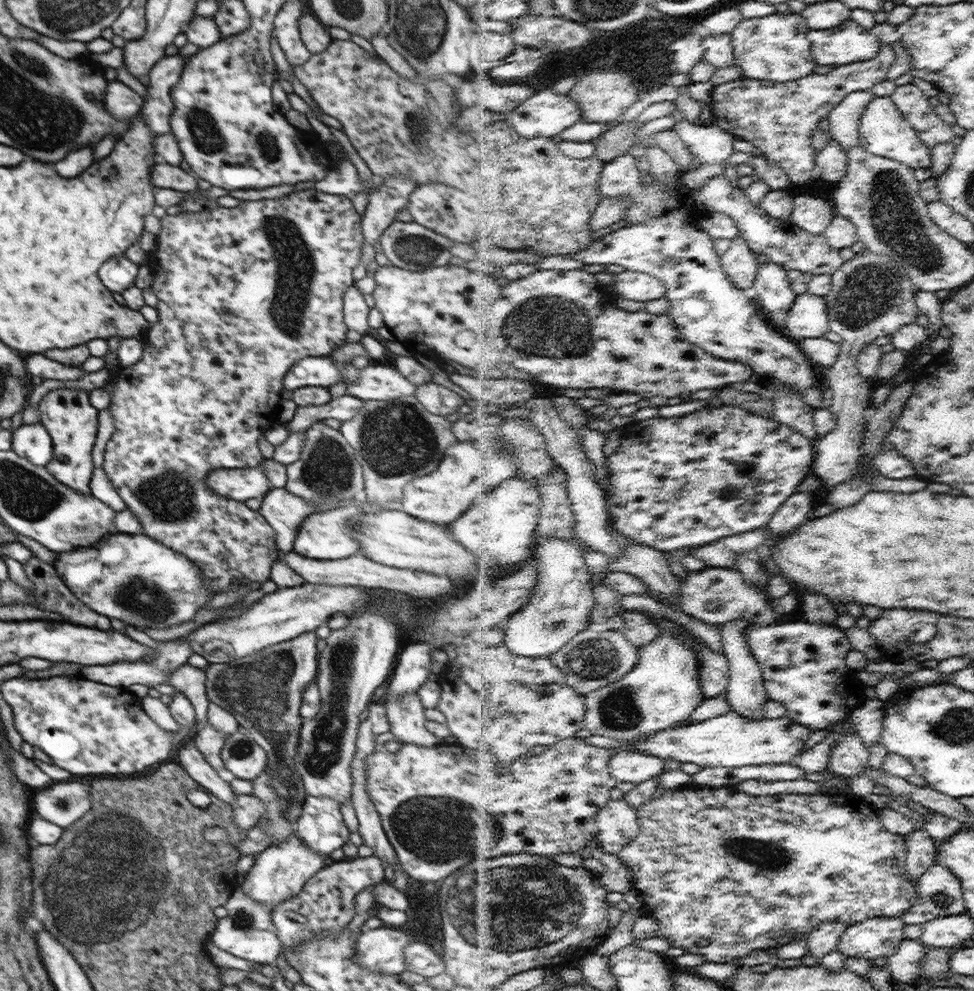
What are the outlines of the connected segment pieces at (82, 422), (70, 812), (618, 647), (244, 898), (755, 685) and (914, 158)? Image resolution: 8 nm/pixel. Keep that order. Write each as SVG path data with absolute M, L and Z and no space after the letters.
M76 388L50 390L39 402L39 424L44 425L53 441L52 461L45 467L61 484L91 494L89 485L93 475L92 450L98 434L99 410L90 405L90 391Z
M58 782L34 796L34 814L63 829L80 820L92 808L92 792L82 782Z
M584 630L568 643L558 655L552 656L556 664L563 669L568 677L568 682L581 696L607 687L622 680L640 664L640 649L627 636L624 630Z
M239 885L233 889L224 908L228 911L228 916L218 920L215 932L211 936L214 944L238 958L260 965L275 965L283 946L272 923L272 911L266 905L248 897Z
M746 617L736 619L724 625L722 630L722 641L724 642L724 653L731 661L731 683L728 686L728 695L731 706L737 712L752 719L766 719L765 704L769 701L766 688L766 677L760 666L760 659L756 657L746 630L755 624L752 619Z
M878 96L868 108L864 113L860 128L862 145L868 149L868 152L899 160L915 169L932 168L931 149L920 140L921 133L906 118L891 96Z

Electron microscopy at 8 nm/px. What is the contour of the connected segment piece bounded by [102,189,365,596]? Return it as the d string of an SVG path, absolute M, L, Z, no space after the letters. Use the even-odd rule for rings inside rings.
M316 189L294 191L283 200L254 200L254 202L240 202L238 208L214 208L214 210L200 210L198 212L182 212L176 215L166 214L162 219L161 234L156 236L156 246L147 265L153 275L151 288L158 297L156 310L159 320L152 323L143 337L142 358L134 366L119 368L126 380L124 385L118 382L111 396L108 407L110 415L114 417L114 434L108 440L104 452L104 464L108 479L116 488L118 495L126 503L126 508L138 517L142 523L144 534L160 541L168 548L182 552L193 564L202 571L204 585L210 589L211 596L219 592L226 592L232 583L237 586L246 583L258 587L266 580L270 580L271 569L277 558L276 531L258 510L250 509L246 504L223 498L209 493L204 479L214 469L255 468L263 462L263 456L258 447L260 436L268 431L268 420L277 420L276 411L281 402L284 374L294 366L295 362L307 356L326 356L340 348L346 342L346 332L349 330L344 322L343 298L348 286L355 284L352 276L353 268L360 264L362 258L362 244L364 236L361 229L361 216L354 208L351 198L334 194L326 194Z

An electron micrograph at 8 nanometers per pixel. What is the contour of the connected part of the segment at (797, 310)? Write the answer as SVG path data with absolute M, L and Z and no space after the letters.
M810 291L799 295L788 317L787 333L794 339L822 338L831 330L828 299Z

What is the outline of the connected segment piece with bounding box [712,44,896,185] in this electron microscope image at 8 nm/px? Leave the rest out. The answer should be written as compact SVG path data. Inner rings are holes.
M886 44L875 59L860 60L860 62L835 67L826 74L812 73L800 80L776 82L744 76L715 88L712 101L715 124L760 148L762 154L766 154L768 158L784 167L794 184L806 184L808 180L819 176L817 165L821 151L816 149L816 129L820 126L820 122L829 118L834 108L846 100L848 94L871 90L882 80L888 79L894 62L896 62L896 52L893 44L892 46Z

